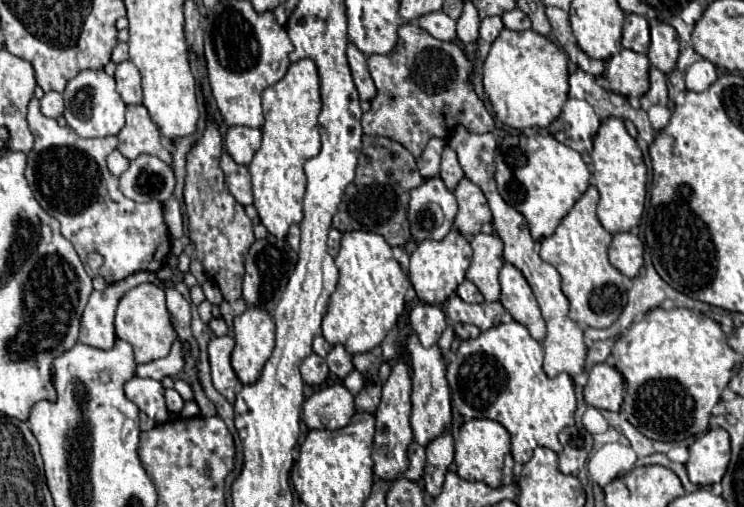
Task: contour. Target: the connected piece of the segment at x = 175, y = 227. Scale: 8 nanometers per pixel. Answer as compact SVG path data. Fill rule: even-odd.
M174 196L164 203L164 221L168 225L168 233L170 233L172 239L180 239L184 235L180 203L176 201Z

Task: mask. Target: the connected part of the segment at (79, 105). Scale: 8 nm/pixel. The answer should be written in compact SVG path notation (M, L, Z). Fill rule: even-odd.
M84 69L68 81L64 89L64 119L80 137L108 137L116 135L124 125L126 105L116 93L114 77L106 75L104 69Z

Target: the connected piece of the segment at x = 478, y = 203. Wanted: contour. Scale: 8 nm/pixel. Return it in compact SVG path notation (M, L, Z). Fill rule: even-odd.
M466 177L456 185L454 195L458 199L458 215L454 219L454 227L462 235L472 239L474 235L480 233L480 227L484 223L492 221L488 201L486 201L482 189Z

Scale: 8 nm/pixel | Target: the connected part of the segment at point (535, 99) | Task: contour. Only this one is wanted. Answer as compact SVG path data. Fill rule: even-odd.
M504 29L490 47L482 67L484 93L496 117L514 129L548 127L558 119L568 99L568 55L548 37L530 31Z

